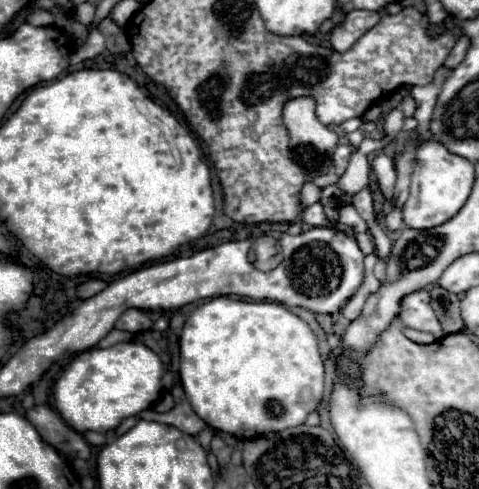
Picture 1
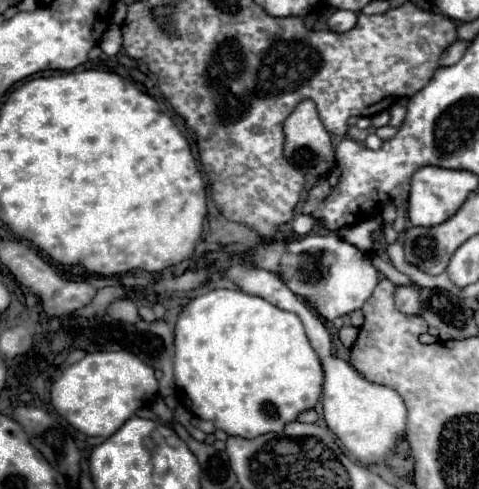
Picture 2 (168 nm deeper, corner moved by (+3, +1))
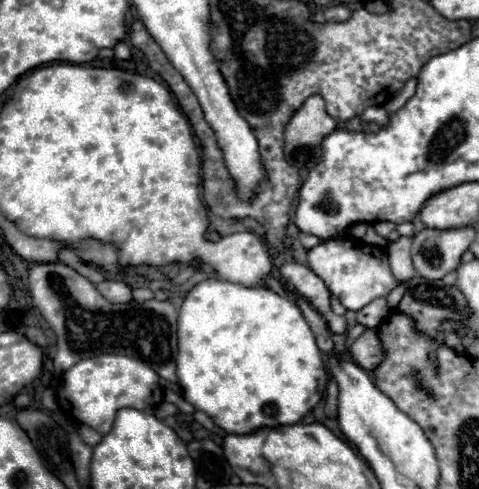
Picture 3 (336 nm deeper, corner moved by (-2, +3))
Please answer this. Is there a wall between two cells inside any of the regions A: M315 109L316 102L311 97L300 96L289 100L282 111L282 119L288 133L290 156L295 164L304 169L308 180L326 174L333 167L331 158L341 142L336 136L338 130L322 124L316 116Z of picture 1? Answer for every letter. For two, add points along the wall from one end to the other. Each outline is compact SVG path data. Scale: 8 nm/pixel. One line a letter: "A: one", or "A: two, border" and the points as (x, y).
A: one

